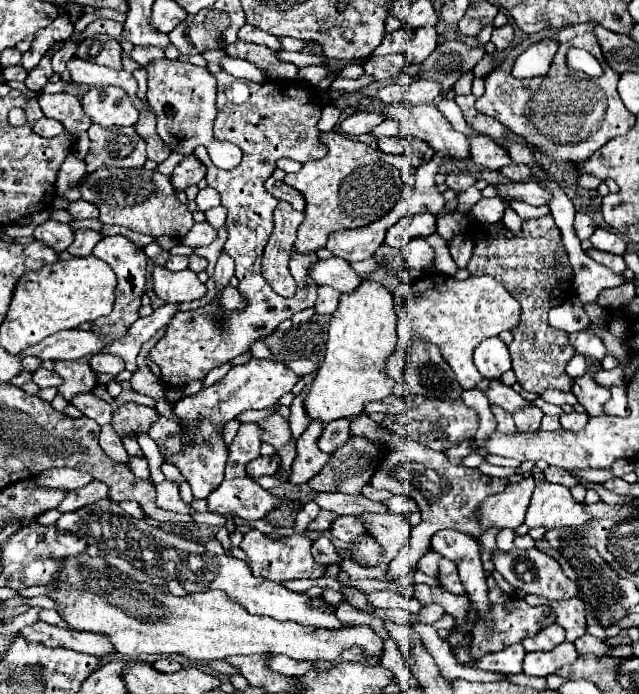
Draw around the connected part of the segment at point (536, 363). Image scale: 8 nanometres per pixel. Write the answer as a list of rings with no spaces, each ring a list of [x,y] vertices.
[[[552,215],[522,223],[522,233],[518,237],[514,237],[502,223],[472,225],[470,239],[474,241],[474,251],[468,271],[472,275],[494,277],[522,307],[520,327],[512,331],[514,341],[508,345],[512,371],[516,373],[518,383],[522,389],[538,395],[546,389],[570,391],[574,379],[566,373],[566,365],[574,357],[574,349],[568,345],[568,333],[550,327],[546,321],[552,307],[572,297],[572,269],[568,255],[560,245],[560,231]]]

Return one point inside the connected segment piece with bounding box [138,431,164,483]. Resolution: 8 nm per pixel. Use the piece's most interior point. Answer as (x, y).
(147, 444)

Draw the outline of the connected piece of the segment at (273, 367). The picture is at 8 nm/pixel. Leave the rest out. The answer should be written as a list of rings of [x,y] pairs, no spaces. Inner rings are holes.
[[[252,357],[244,365],[233,366],[226,373],[226,377],[214,383],[212,387],[206,387],[200,393],[190,395],[190,397],[182,397],[180,401],[172,405],[174,415],[184,425],[188,425],[188,429],[180,429],[180,441],[184,449],[176,455],[168,455],[166,461],[176,465],[180,473],[188,479],[194,499],[208,499],[208,495],[214,489],[218,489],[218,485],[224,481],[224,467],[226,467],[226,457],[228,457],[228,447],[222,439],[224,425],[248,409],[274,407],[284,393],[292,391],[298,379],[300,377],[282,363]],[[188,433],[192,437],[192,443],[188,443],[186,439]]]

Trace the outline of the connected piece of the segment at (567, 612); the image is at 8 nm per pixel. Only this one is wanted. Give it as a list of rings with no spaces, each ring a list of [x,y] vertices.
[[[578,597],[570,601],[548,601],[548,605],[556,611],[556,623],[564,627],[566,641],[574,643],[578,637],[586,635],[586,611]]]

